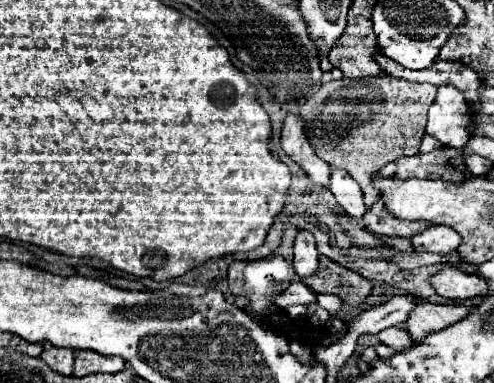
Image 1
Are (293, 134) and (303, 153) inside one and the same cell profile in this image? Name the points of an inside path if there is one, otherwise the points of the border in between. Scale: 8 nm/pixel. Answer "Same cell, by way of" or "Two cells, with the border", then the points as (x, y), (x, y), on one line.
Same cell, by way of (300, 154)

